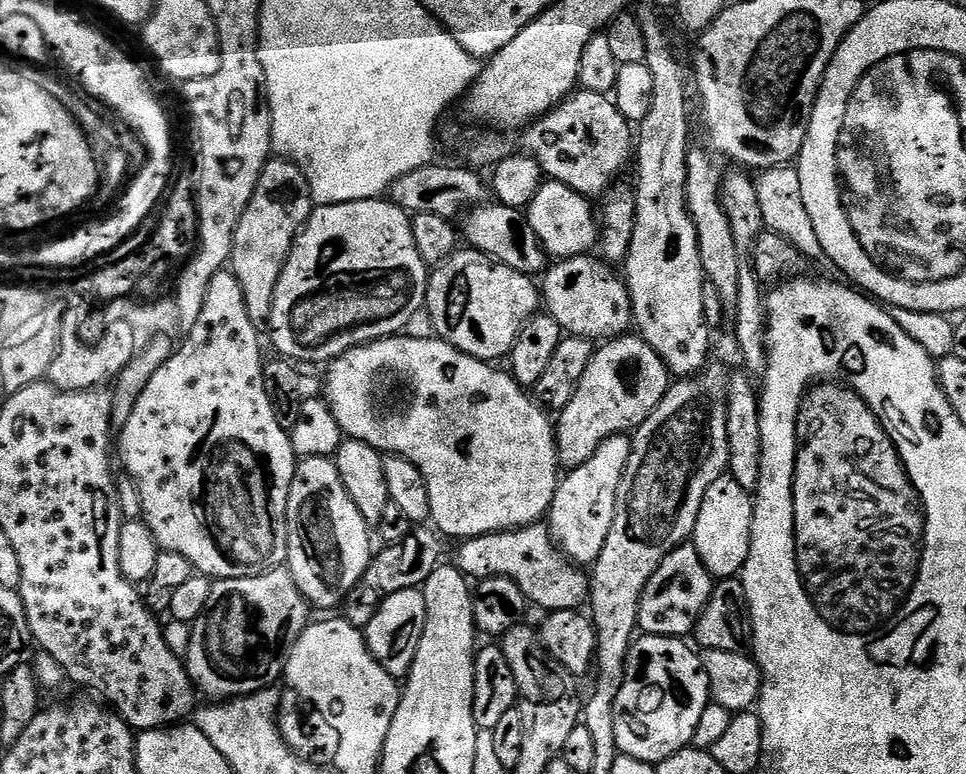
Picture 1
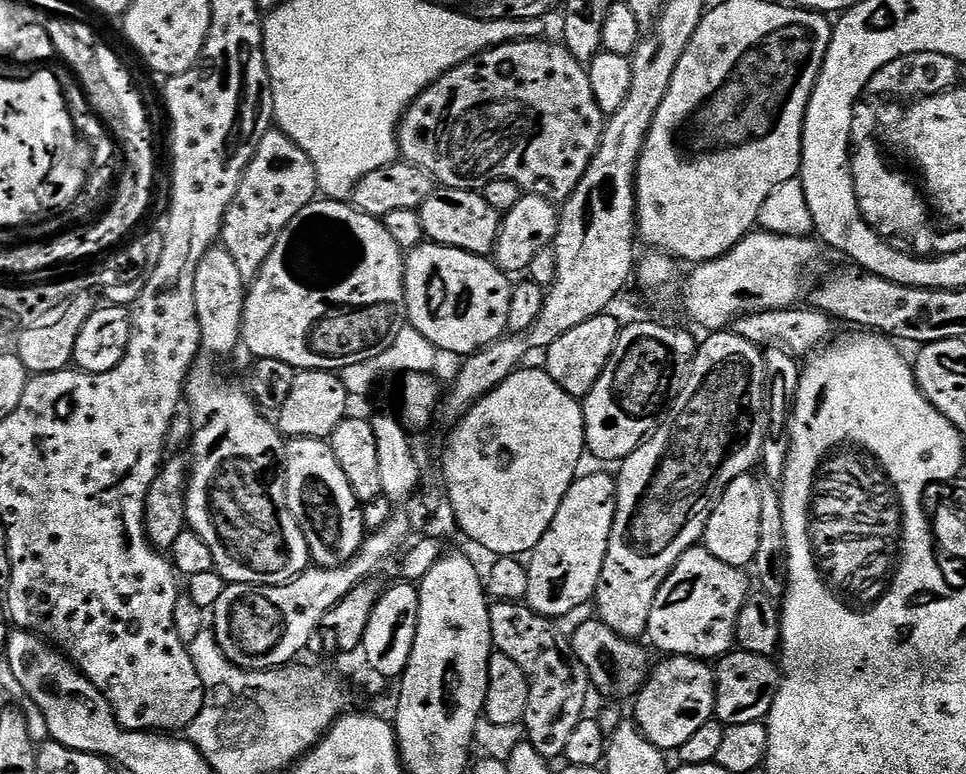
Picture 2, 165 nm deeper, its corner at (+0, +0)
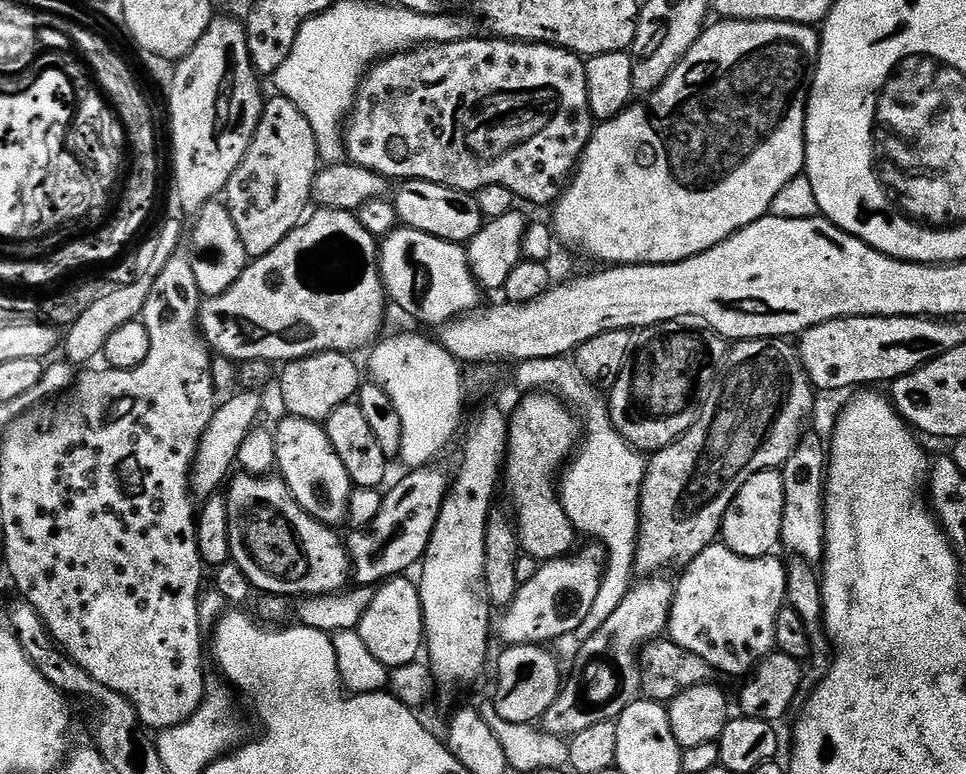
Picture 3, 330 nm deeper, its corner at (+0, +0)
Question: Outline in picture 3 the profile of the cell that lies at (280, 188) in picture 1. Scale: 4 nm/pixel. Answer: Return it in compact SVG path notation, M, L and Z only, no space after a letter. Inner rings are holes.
M279 94L273 97L265 103L256 137L250 142L226 189L230 216L234 218L234 226L238 226L242 246L246 246L249 258L270 254L270 250L305 219L308 204L313 203L314 178L322 167L314 126L306 122L306 114L302 114L290 98Z

